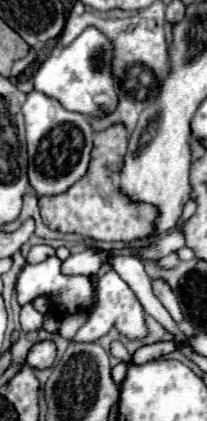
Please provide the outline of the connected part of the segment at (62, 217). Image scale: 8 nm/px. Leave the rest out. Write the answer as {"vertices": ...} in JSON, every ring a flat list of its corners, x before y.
{"vertices":[[113,126,105,132,95,134,91,162,87,174,77,180,69,190,55,196,39,196,39,212,43,224,59,232,75,232,93,240,103,242,129,242,147,240,153,228,153,218,157,210,153,206,133,206,113,184,111,172,121,168,127,146,127,130,123,126]]}

